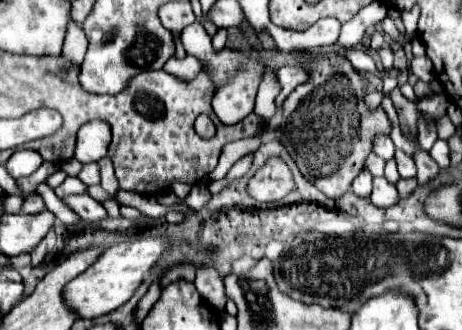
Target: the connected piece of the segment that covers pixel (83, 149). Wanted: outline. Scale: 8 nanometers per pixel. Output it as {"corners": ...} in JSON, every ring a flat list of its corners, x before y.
{"corners":[[91,121,77,133,75,159,81,163,99,161,107,155,107,145,111,141,111,129,105,121]]}

